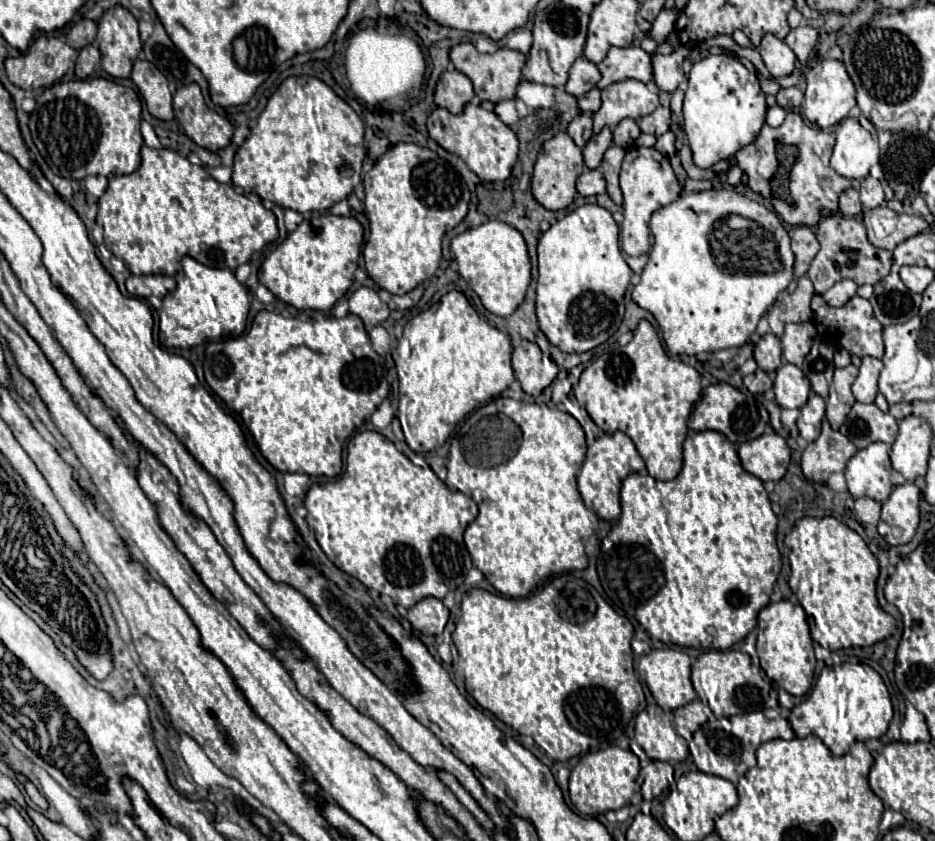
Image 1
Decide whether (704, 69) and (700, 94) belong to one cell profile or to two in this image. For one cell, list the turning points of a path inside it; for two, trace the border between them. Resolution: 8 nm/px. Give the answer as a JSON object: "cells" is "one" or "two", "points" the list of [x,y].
{"cells":"one","points":[[709,82]]}

